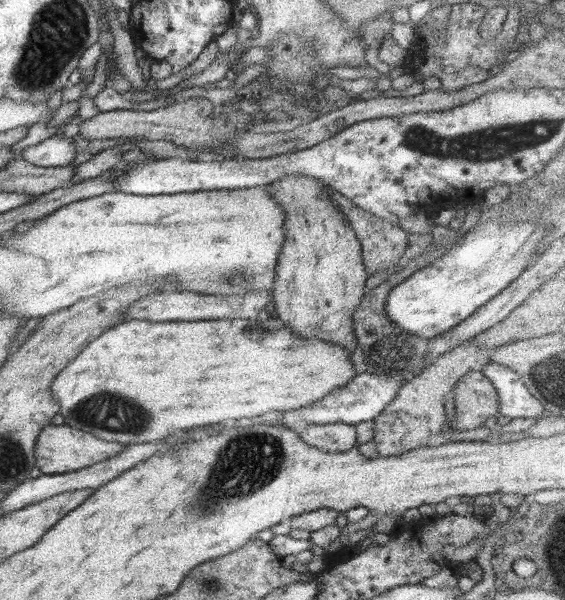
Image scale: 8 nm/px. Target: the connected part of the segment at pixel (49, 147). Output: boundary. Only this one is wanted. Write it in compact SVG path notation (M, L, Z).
M71 132L53 135L38 144L32 145L19 154L19 158L45 168L69 165L76 150Z

